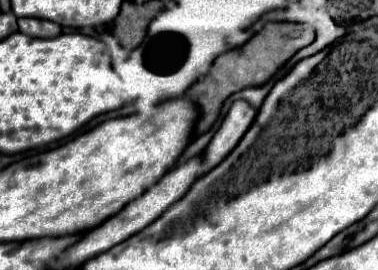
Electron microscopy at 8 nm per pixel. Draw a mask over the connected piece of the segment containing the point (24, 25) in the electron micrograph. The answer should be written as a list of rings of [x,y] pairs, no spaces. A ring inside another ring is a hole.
[[[18,19],[20,33],[30,37],[56,37],[62,33],[60,25],[48,23],[46,19]]]

